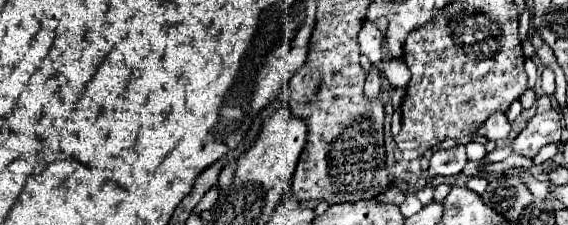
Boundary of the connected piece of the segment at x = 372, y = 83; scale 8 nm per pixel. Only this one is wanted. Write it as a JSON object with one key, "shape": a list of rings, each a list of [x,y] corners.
{"shape":[[[373,65],[371,71],[369,71],[369,75],[367,75],[367,81],[365,81],[365,95],[367,97],[377,97],[379,95],[379,89],[381,89],[381,73]]]}

